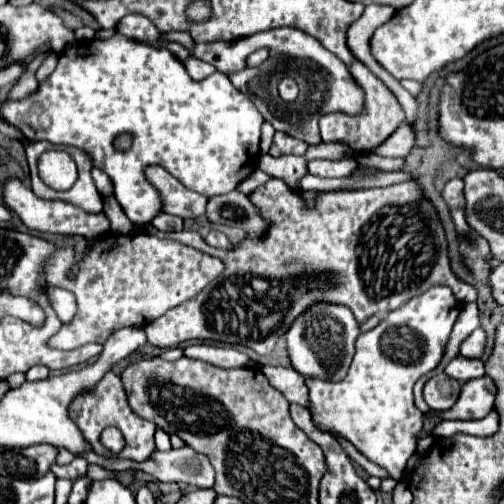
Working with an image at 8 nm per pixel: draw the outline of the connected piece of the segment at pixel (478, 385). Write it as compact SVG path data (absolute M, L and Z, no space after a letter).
M483 376L463 384L461 396L451 410L429 412L429 414L439 414L445 420L481 420L493 410L495 394L497 394L497 386L493 378Z

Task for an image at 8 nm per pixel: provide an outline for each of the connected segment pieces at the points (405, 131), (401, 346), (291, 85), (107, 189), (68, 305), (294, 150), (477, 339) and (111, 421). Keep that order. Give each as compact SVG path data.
M401 124L393 136L389 136L381 146L377 146L373 152L381 156L407 156L415 146L415 132L411 124Z
M433 286L387 314L373 330L363 332L355 344L355 358L341 382L305 378L309 388L311 420L321 432L341 434L371 462L383 466L391 478L401 480L407 460L417 450L423 412L413 402L413 386L441 362L455 320L463 308L451 288Z
M283 78L279 82L279 96L285 102L293 102L297 98L297 82L293 78Z
M93 168L91 174L97 189L103 197L113 194L112 182L105 172L99 172L97 168Z
M51 288L51 290L47 290L47 294L51 296L53 308L55 308L57 316L61 318L61 322L63 322L63 324L71 322L71 318L73 318L75 312L77 312L75 296L73 296L69 290L61 290L61 288Z
M275 132L275 138L273 138L273 144L269 148L269 154L271 156L285 156L285 154L297 154L297 156L303 156L307 152L307 142L303 140L297 140L297 138L291 138L287 134L281 134L281 132Z
M477 328L463 344L461 344L461 356L465 358L481 358L485 352L487 334L483 328Z
M109 372L95 388L95 392L87 392L83 396L77 396L75 402L71 404L71 416L77 422L77 426L81 428L81 432L85 434L85 438L89 440L89 444L93 446L93 450L99 454L99 434L107 428L107 426L115 426L123 432L125 436L125 446L127 452L117 454L119 458L131 458L131 460L147 460L153 452L155 452L155 430L157 426L153 422L147 422L145 418L139 418L129 402L127 402L127 394L123 390L123 382L119 376L115 376L113 372Z

